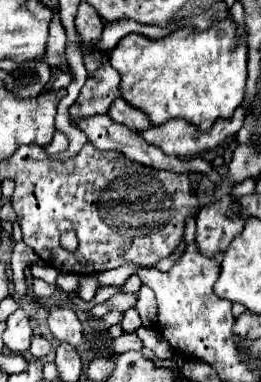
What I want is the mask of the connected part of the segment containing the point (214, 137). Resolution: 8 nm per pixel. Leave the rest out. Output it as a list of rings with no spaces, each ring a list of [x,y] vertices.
[[[240,106],[232,118],[216,120],[210,130],[200,130],[188,120],[170,120],[166,124],[144,130],[142,136],[146,142],[156,144],[164,154],[178,158],[192,158],[220,146],[228,134],[238,132],[242,122],[244,122],[244,108]]]

